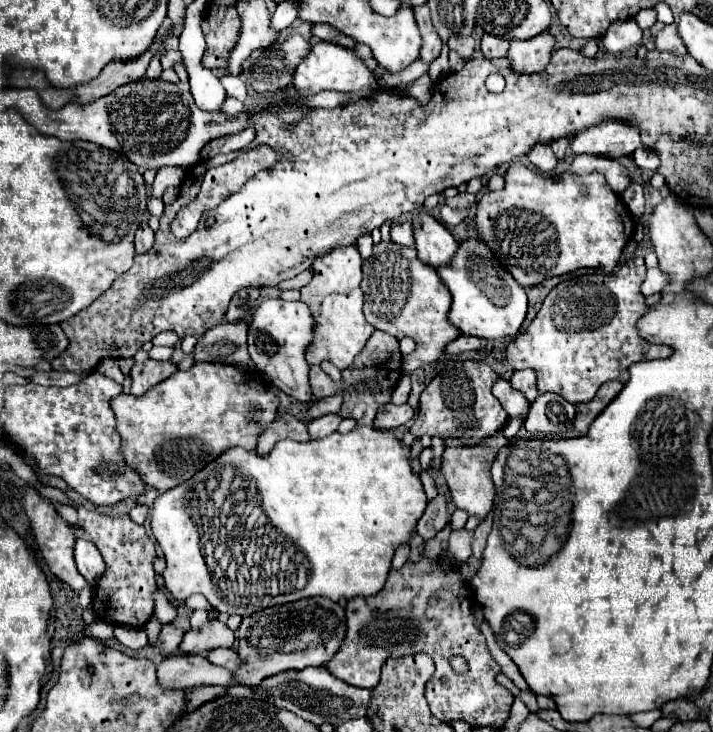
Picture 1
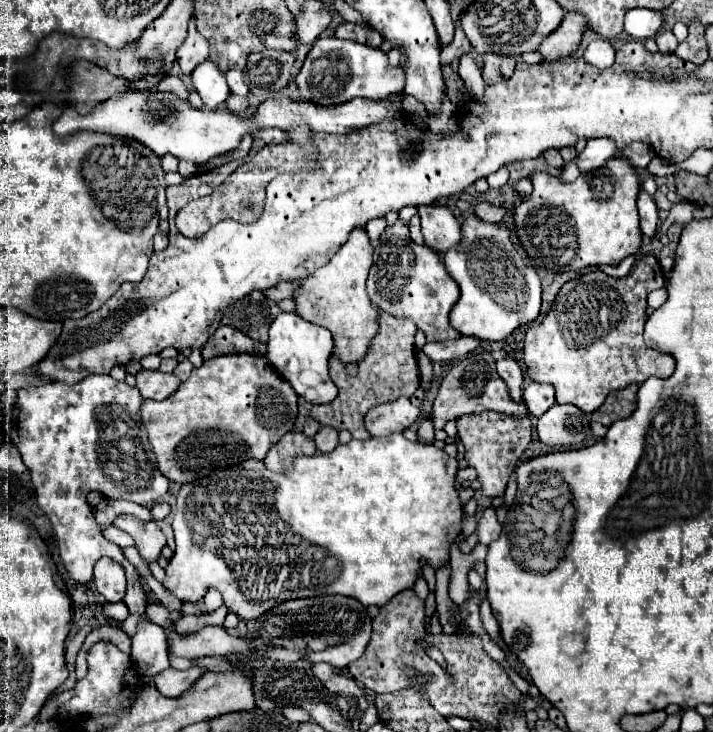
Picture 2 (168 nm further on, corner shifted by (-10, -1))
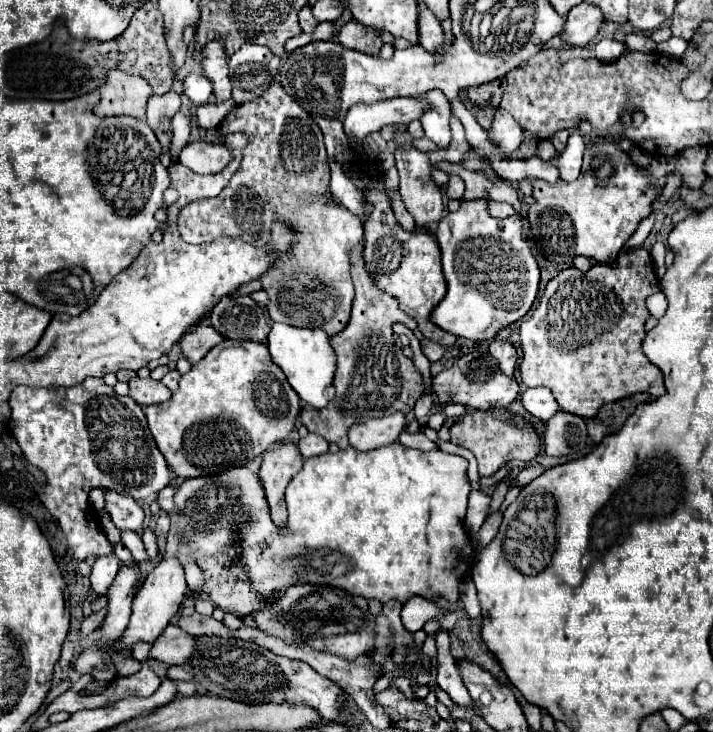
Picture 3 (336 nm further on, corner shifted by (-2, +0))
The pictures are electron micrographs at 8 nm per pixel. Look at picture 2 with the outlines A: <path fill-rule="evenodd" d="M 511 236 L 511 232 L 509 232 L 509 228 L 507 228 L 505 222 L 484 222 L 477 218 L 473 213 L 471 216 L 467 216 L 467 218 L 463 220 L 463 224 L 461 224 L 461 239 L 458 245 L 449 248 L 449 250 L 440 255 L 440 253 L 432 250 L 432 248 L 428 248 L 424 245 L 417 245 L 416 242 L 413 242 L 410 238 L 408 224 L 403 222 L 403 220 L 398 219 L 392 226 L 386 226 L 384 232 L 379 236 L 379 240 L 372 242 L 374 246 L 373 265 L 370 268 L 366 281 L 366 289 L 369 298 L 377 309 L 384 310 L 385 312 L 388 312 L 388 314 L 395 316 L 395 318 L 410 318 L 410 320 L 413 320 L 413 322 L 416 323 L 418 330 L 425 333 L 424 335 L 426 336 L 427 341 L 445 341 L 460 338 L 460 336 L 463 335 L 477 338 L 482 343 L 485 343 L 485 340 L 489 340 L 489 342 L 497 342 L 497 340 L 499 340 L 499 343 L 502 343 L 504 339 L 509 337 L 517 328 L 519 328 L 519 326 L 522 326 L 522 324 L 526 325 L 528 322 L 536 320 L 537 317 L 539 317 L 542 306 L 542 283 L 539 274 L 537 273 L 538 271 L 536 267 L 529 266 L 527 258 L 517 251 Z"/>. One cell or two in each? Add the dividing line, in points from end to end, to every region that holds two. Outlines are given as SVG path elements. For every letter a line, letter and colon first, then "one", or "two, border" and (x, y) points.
A: two, border (442, 255), (446, 272), (459, 288), (459, 296), (448, 313), (448, 321), (461, 334)

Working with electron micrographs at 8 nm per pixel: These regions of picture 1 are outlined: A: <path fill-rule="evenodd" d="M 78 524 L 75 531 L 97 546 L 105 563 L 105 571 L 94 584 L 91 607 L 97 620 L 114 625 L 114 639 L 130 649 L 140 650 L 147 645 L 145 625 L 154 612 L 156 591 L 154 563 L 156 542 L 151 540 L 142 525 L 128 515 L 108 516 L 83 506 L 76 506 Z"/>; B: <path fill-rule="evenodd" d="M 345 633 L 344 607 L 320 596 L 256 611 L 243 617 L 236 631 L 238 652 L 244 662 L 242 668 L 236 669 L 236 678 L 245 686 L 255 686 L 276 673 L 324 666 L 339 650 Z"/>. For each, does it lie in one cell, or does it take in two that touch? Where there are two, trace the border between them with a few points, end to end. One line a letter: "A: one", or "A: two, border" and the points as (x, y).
A: two, border (114, 626), (121, 624), (133, 628), (139, 626), (144, 628)
B: one

